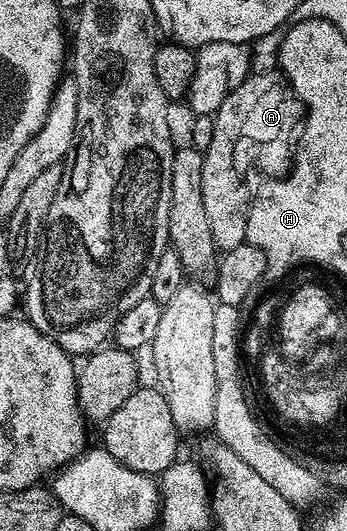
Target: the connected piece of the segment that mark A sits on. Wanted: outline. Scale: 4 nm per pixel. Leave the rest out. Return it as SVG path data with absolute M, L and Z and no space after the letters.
M280 73L249 74L248 78L242 81L242 85L238 85L238 89L234 89L228 94L226 101L222 101L222 105L214 116L214 141L210 141L210 149L204 151L204 164L202 165L202 201L206 204L206 217L210 220L210 233L214 233L214 241L221 252L229 251L238 245L242 245L248 237L248 208L252 202L253 192L251 190L248 191L248 179L240 172L240 163L248 171L261 171L264 177L283 177L287 175L291 171L294 162L293 139L297 134L298 128L301 126L305 114L304 102L297 97L294 89L288 84L288 80Z

